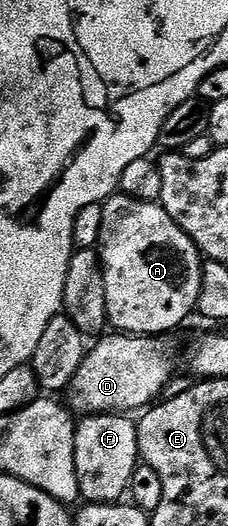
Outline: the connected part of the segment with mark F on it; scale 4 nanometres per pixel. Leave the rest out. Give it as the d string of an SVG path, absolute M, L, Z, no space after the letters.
M127 414L88 415L76 424L76 464L80 494L92 505L119 503L129 494L132 478L141 462L137 424Z

